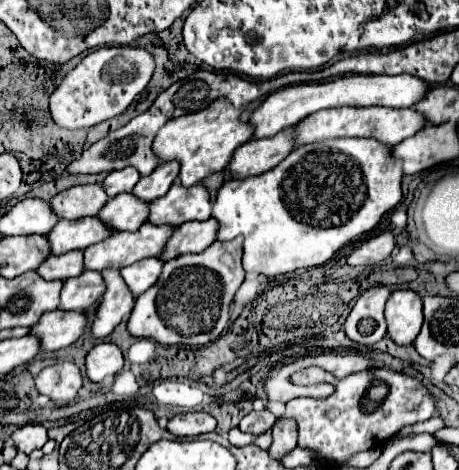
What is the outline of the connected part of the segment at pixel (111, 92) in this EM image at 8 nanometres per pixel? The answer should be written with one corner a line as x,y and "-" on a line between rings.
102,46
80,60
50,96
50,114
62,128
90,128
122,114
146,88
154,72
154,54
144,46

